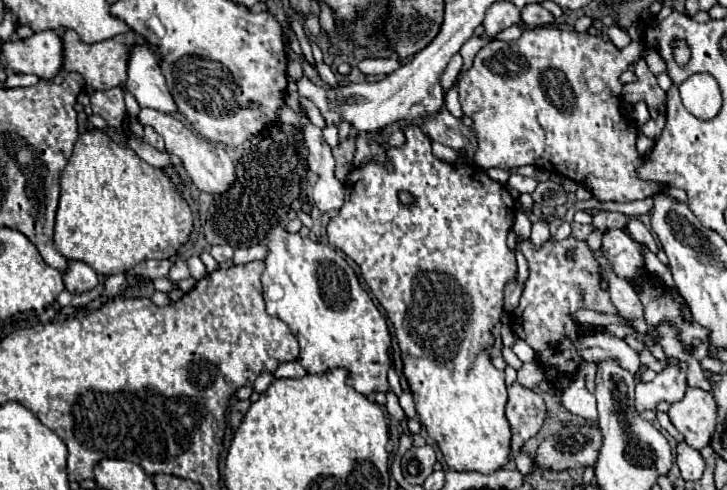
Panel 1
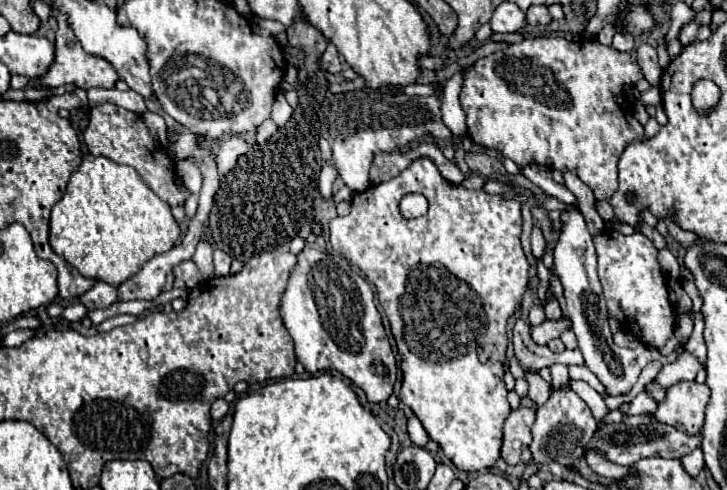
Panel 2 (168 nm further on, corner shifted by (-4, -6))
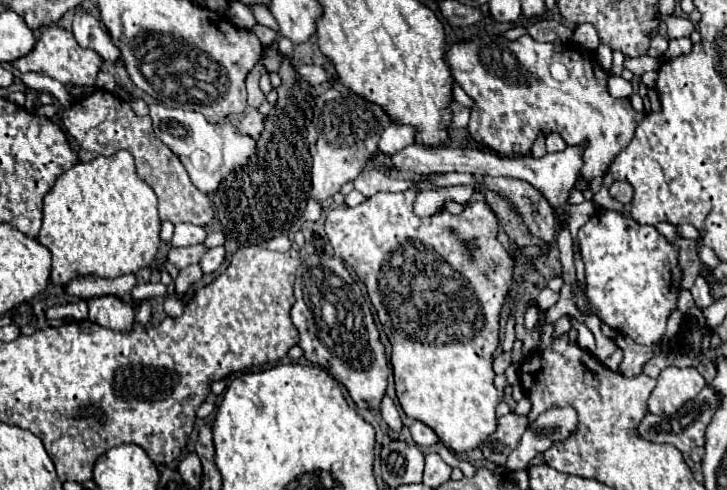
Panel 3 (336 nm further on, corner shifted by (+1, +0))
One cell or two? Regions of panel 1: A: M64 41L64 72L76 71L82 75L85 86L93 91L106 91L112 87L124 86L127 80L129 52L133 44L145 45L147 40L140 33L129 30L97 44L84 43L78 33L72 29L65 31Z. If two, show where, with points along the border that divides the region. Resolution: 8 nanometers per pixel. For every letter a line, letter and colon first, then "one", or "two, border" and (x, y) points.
A: one

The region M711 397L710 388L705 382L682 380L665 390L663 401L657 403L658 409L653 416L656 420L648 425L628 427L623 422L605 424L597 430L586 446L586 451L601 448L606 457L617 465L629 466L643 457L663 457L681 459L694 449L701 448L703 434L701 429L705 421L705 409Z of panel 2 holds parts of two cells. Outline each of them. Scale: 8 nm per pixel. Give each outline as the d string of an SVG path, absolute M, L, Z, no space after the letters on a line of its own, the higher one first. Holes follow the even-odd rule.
M682 380L665 390L665 397L657 403L653 416L659 423L695 434L701 432L704 425L710 397L711 391L705 382Z
M655 420L648 425L638 425L637 427L628 427L623 422L614 424L605 424L603 428L597 430L586 446L586 451L592 448L601 448L606 457L617 465L629 466L643 457L663 457L667 459L681 459L694 449L701 448L703 434L701 432L688 434L685 430L676 429L676 427L659 423Z

